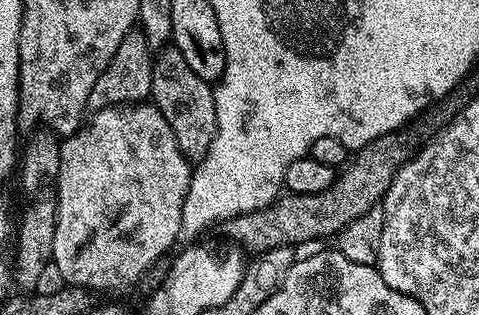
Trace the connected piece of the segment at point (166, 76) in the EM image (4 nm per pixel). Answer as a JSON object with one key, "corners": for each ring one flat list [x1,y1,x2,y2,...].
{"corners":[[166,47,154,57,150,97,164,119,168,119,168,127,172,127,172,135,182,154,191,162,201,161,216,135,216,103,211,82,200,79,178,49]]}

